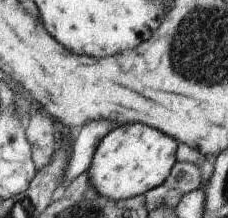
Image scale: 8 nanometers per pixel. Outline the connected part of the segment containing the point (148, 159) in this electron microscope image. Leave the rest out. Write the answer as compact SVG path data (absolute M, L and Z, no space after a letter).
M140 123L118 125L98 143L87 173L95 191L112 200L143 195L147 190L164 182L175 163L177 141L171 136Z

